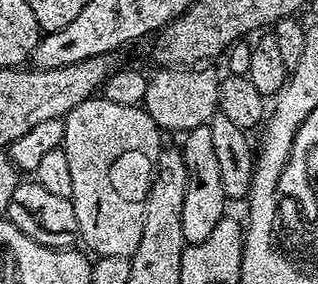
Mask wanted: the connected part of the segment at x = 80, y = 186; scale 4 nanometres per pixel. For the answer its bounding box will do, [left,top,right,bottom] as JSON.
[62,98,164,258]

